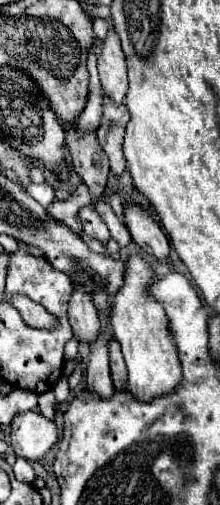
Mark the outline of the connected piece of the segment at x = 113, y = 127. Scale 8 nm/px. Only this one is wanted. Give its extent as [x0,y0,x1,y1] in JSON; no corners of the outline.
[96,98,128,176]

